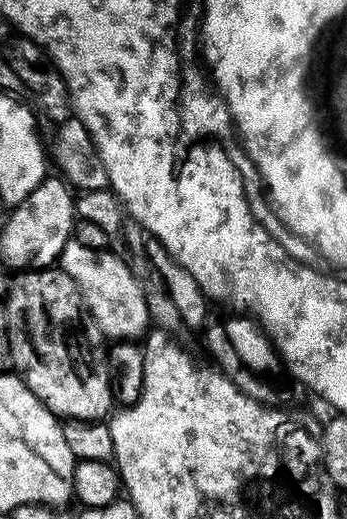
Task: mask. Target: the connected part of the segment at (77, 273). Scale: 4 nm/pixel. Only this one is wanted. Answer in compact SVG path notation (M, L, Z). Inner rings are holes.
M78 240L68 242L63 249L61 268L77 284L95 318L95 323L104 335L111 340L139 340L148 333L151 317L147 311L147 301L143 295L144 287L138 278L129 272L127 265L114 252L98 254Z

